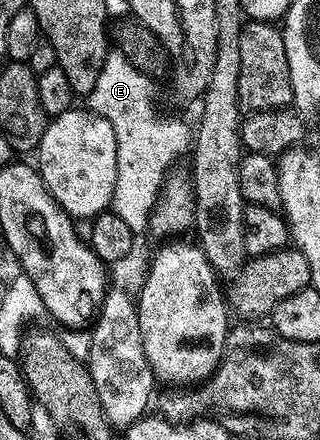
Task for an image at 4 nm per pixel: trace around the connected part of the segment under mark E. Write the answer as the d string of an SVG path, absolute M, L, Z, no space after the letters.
M110 51L108 58L103 62L103 70L99 70L99 78L95 82L95 90L87 98L88 111L96 116L107 118L108 128L115 130L115 159L117 161L117 173L115 174L115 190L111 211L119 218L123 218L135 234L144 233L149 227L149 216L153 212L157 198L161 194L161 186L169 175L173 164L181 155L188 153L191 148L191 128L188 128L181 120L160 120L153 109L153 84L150 77L145 76L119 51Z

